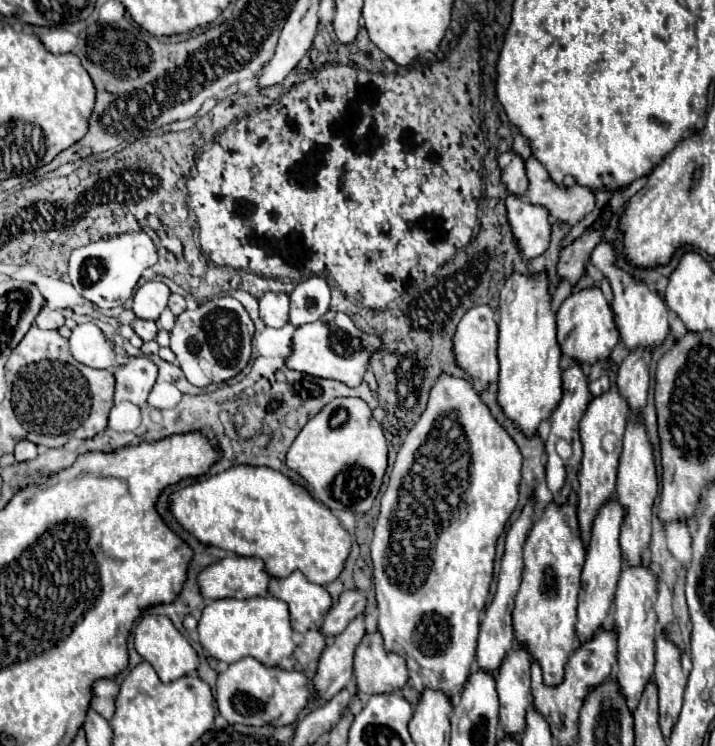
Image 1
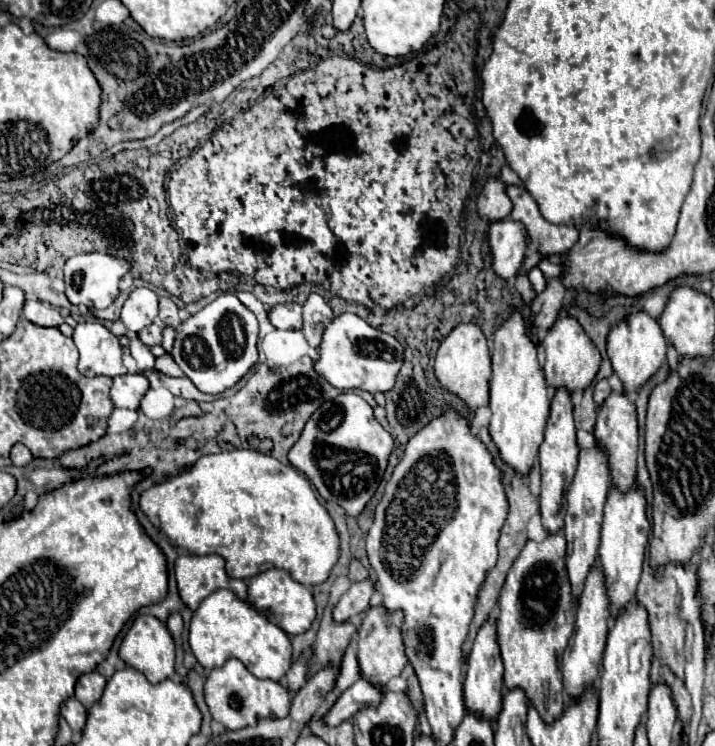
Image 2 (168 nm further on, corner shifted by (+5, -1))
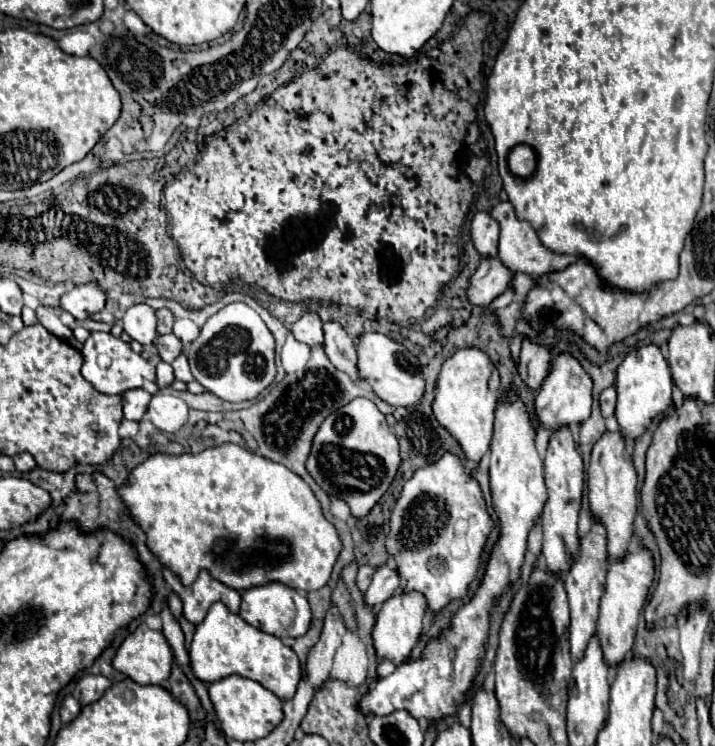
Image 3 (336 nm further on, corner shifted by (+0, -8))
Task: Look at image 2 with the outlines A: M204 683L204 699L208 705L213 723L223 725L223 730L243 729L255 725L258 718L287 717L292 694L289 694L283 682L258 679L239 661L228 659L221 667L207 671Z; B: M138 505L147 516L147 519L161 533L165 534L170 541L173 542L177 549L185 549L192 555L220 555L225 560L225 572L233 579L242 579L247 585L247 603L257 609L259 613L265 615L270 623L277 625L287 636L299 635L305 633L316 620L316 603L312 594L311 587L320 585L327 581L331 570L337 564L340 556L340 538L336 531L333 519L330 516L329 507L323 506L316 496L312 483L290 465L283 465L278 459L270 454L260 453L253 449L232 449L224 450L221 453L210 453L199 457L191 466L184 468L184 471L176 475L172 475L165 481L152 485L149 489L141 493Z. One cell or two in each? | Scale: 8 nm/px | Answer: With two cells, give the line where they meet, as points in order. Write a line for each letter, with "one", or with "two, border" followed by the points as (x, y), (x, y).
A: one
B: two, border (245, 581), (257, 572), (276, 567), (286, 570), (295, 580), (310, 587)

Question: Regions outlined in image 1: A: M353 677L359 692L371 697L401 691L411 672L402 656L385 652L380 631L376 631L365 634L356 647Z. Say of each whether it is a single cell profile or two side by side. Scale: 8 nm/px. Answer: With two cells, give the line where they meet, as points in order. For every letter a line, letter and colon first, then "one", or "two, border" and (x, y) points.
A: one

